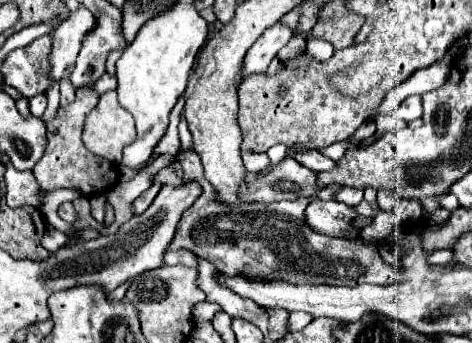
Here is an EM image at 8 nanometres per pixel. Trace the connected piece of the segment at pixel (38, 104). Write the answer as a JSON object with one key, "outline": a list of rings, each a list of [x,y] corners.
{"outline":[[[35,95],[29,99],[29,111],[31,115],[35,117],[41,117],[43,111],[45,111],[45,105],[47,105],[47,97],[45,95]]]}

